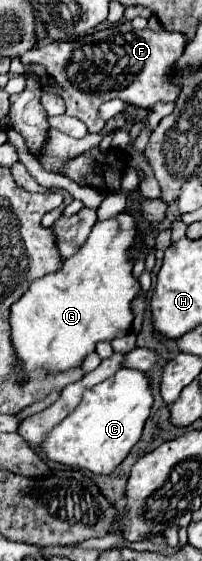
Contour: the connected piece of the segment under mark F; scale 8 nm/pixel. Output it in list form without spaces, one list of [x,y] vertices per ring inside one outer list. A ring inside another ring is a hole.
[[[123,22],[77,40],[37,46],[23,54],[21,62],[25,66],[43,66],[47,76],[63,88],[63,100],[67,106],[65,114],[83,120],[89,132],[99,132],[103,128],[99,106],[107,100],[119,98],[137,108],[149,108],[157,102],[175,102],[181,88],[169,78],[169,72],[183,54],[183,48],[185,36],[179,32],[153,32],[149,28],[135,30],[131,22]]]

